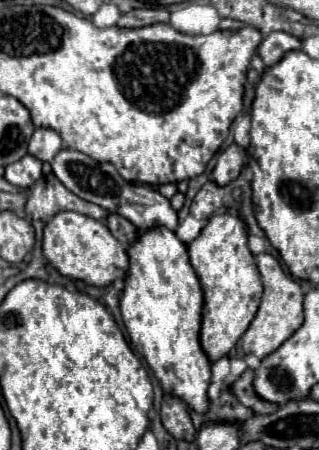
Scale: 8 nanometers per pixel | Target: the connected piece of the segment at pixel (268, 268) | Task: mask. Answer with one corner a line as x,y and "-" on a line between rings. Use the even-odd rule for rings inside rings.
267,253
257,255
257,267
263,281
263,297
255,319
241,337
241,349
245,353
253,353
259,359
263,359
265,355
279,349
303,325
303,291
297,281
285,275
285,271
281,269
279,261
273,255

